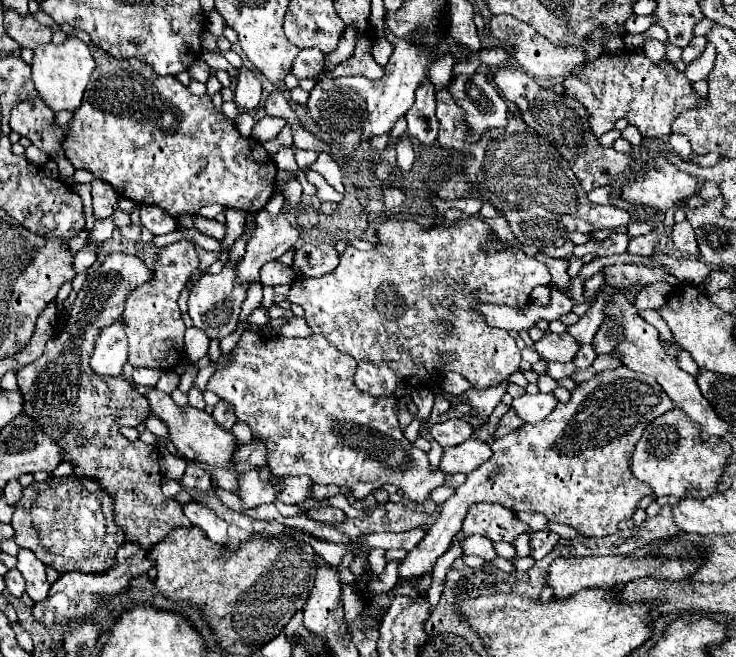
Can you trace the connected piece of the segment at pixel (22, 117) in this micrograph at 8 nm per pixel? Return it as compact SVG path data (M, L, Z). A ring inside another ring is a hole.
M40 97L20 101L12 109L10 127L22 137L28 137L34 147L46 151L52 157L58 157L64 151L62 143L66 133L54 123L54 111L44 105Z

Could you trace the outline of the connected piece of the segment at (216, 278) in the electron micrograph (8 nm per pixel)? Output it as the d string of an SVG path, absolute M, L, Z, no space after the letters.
M228 261L224 269L220 271L220 275L202 275L196 281L196 285L190 289L190 299L188 299L190 317L194 321L194 327L206 331L210 339L222 339L234 331L238 315L240 315L240 305L246 299L250 285L240 283L236 279L236 263L240 261Z

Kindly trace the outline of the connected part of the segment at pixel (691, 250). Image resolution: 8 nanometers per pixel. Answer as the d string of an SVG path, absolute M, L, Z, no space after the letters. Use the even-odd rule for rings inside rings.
M680 221L672 227L672 241L684 255L696 257L700 253L698 243L696 243L696 233L692 231L688 221Z

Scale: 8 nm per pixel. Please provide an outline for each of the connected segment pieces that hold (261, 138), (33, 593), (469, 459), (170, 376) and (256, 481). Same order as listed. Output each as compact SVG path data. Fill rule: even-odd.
M264 117L260 119L254 129L252 129L252 137L258 141L258 143L264 143L264 141L270 141L274 139L282 129L284 129L286 121L284 119L276 119L276 117Z
M20 549L16 559L18 559L18 565L16 567L24 575L24 579L26 579L26 593L34 601L46 599L48 589L50 589L50 583L46 581L44 563L30 549Z
M468 439L456 447L444 447L444 455L440 459L440 469L446 473L470 473L480 467L486 459L490 459L492 451L488 443Z
M163 372L156 384L156 387L167 394L171 394L177 389L179 382L180 377L175 372Z
M254 467L238 477L238 491L236 495L246 507L260 507L264 503L274 503L278 495L278 487L272 481L260 477L260 469Z

